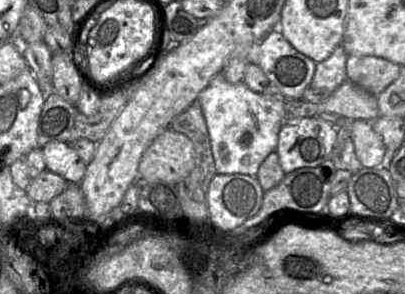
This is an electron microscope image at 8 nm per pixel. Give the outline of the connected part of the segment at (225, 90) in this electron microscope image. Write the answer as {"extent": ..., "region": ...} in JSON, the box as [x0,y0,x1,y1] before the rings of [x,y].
{"extent":[196,72,286,177],"region":[[[220,72],[198,94],[196,101],[204,115],[217,174],[244,174],[255,177],[263,160],[277,148],[278,134],[284,124],[286,100],[267,98],[252,91],[244,82],[229,83]]]}

